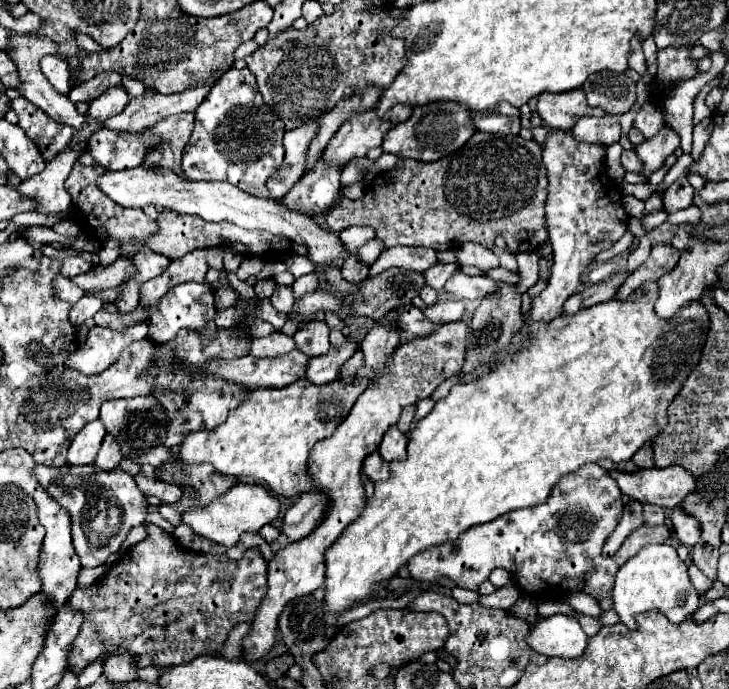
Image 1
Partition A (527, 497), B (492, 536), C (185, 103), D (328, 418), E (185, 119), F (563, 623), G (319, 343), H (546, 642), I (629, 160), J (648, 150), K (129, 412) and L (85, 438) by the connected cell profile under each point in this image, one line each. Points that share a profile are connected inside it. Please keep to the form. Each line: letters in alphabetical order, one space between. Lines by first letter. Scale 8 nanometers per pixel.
A
B
C
D
E
F H
G
I
J
K
L

